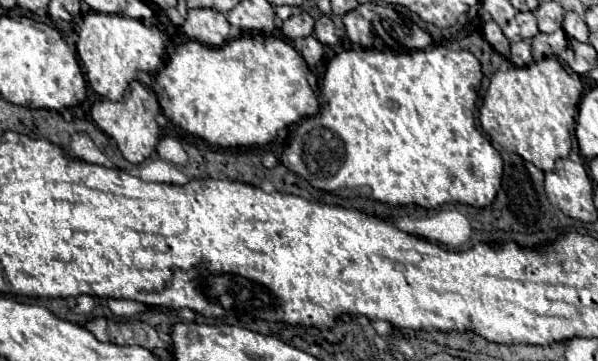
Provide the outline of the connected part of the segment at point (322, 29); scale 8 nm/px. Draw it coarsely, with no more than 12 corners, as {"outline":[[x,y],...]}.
{"outline":[[319,16],[315,36],[321,44],[337,42],[335,24],[329,16]]}

